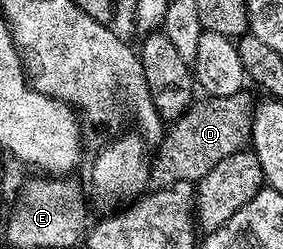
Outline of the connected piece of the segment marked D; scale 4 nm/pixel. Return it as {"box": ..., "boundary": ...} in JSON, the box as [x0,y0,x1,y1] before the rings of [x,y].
{"box":[149,92,252,188],"boundary":[[[247,92],[233,96],[210,96],[202,99],[203,106],[192,104],[179,118],[170,123],[169,132],[154,147],[155,159],[149,162],[149,182],[155,188],[171,188],[176,184],[197,184],[225,156],[236,154],[249,142],[249,107],[252,105]]]}

